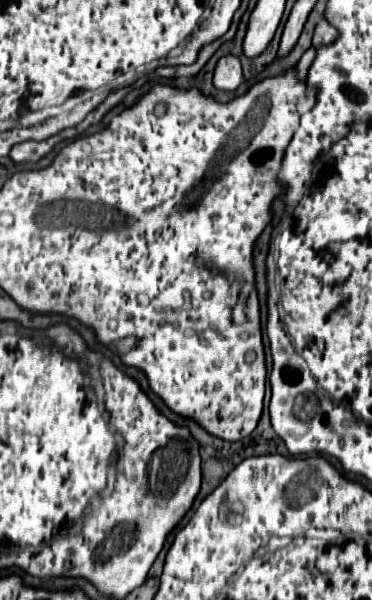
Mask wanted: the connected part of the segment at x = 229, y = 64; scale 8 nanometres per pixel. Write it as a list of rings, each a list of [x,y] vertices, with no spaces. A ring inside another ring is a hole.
[[[226,54],[218,60],[214,70],[214,86],[222,90],[236,90],[242,82],[242,66],[240,58],[234,54]]]

